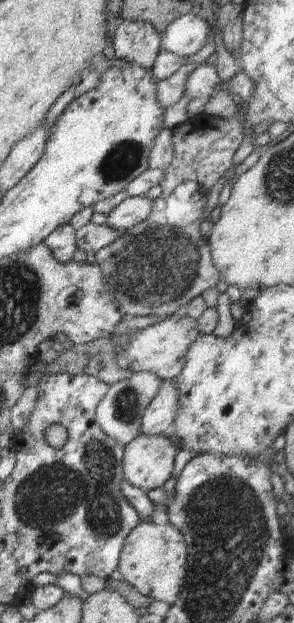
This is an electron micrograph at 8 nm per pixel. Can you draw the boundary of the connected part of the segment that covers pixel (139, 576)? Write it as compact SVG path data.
M142 520L126 537L117 569L124 581L138 592L172 606L185 583L187 558L185 536L173 524L159 525Z

